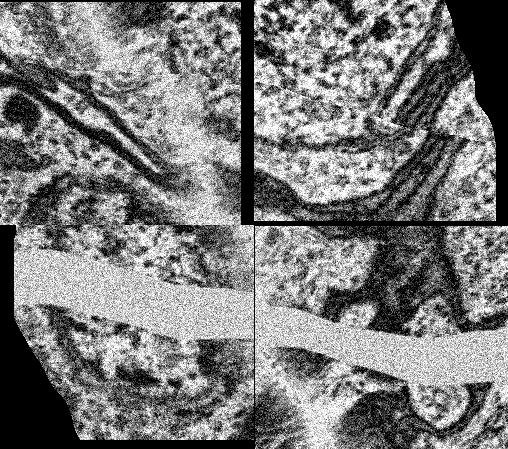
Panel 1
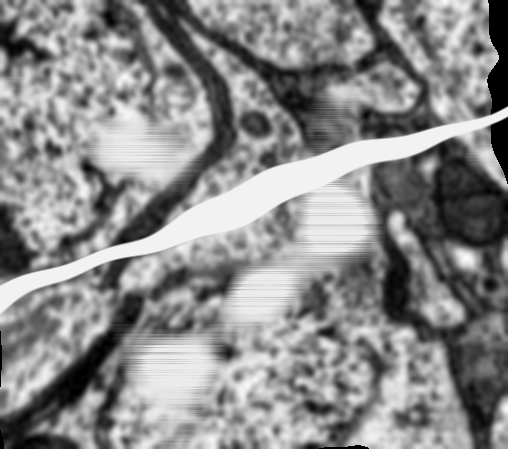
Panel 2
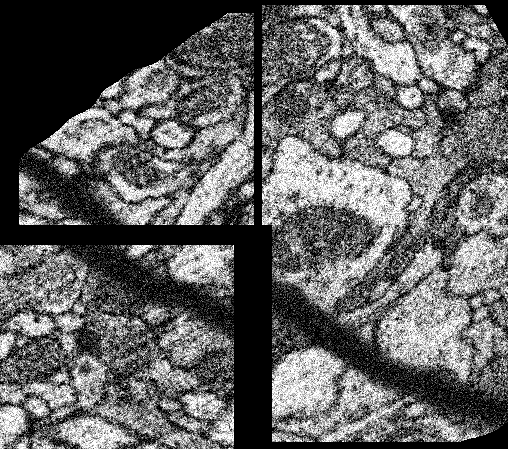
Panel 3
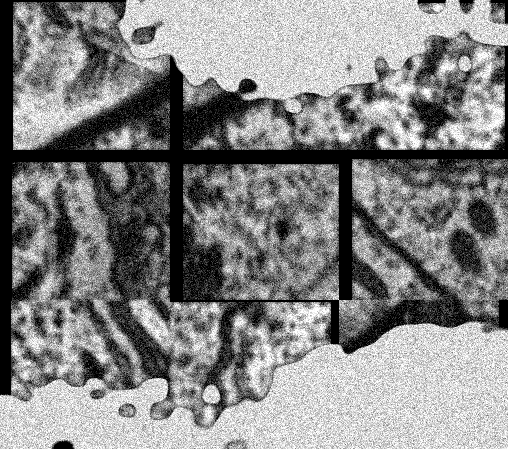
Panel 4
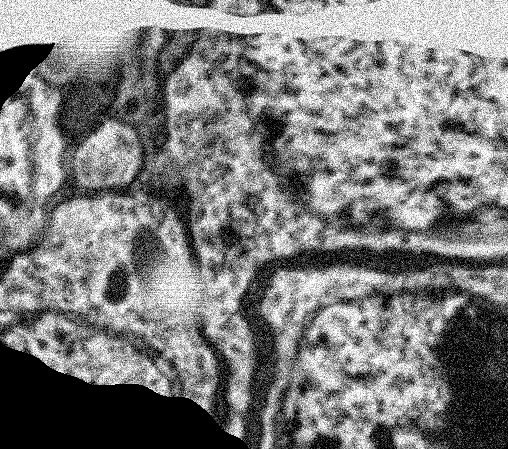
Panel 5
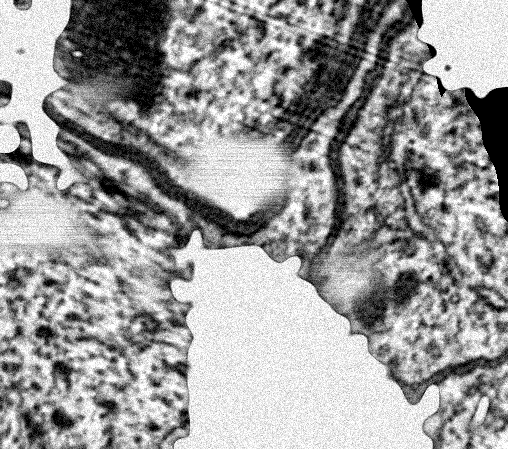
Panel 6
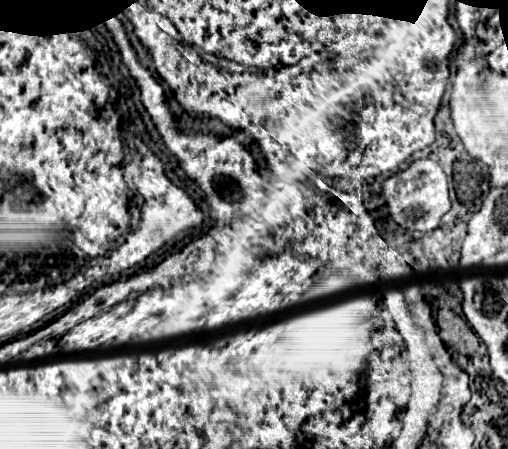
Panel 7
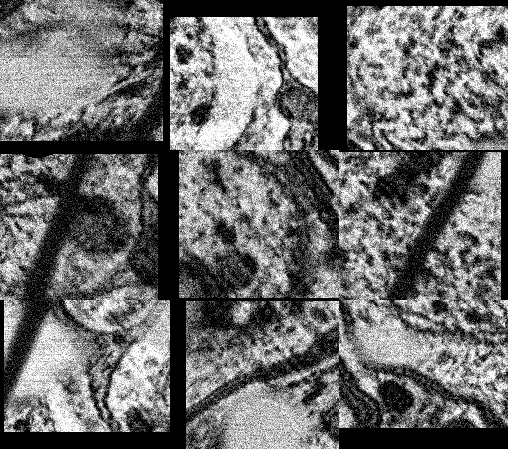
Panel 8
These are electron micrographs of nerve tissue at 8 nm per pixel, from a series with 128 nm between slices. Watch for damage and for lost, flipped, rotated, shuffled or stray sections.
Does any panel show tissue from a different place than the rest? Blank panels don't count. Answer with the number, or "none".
3

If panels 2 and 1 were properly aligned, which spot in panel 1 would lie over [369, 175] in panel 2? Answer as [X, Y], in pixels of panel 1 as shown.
[359, 396]

